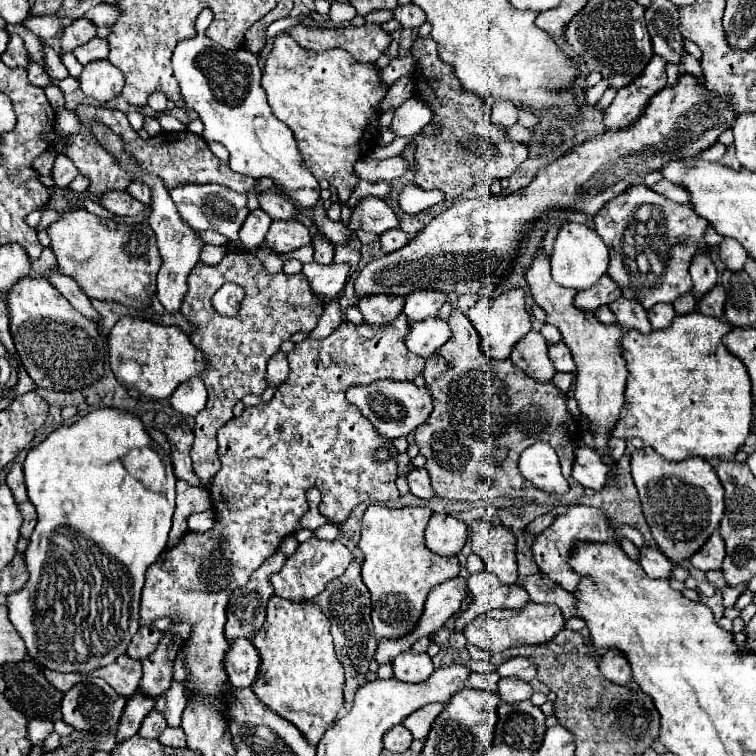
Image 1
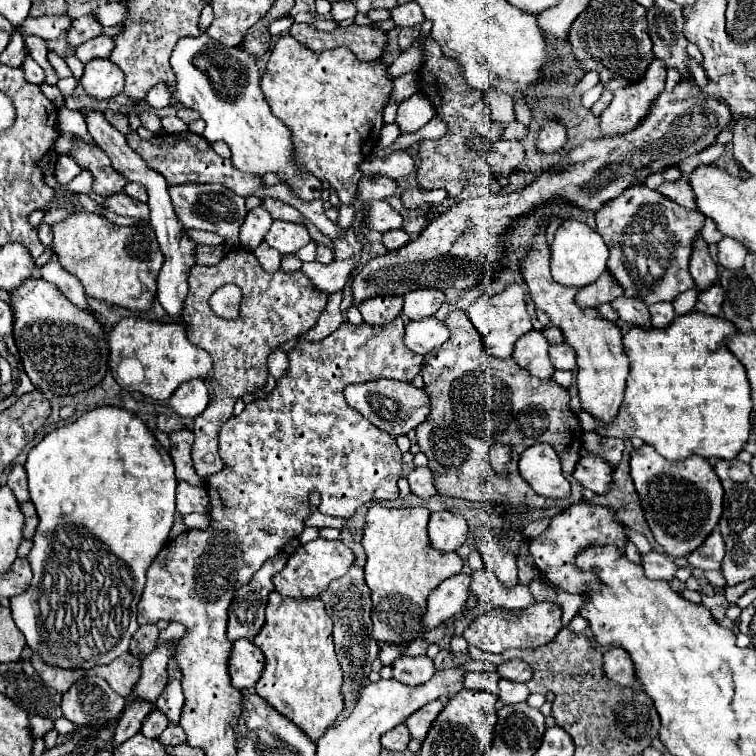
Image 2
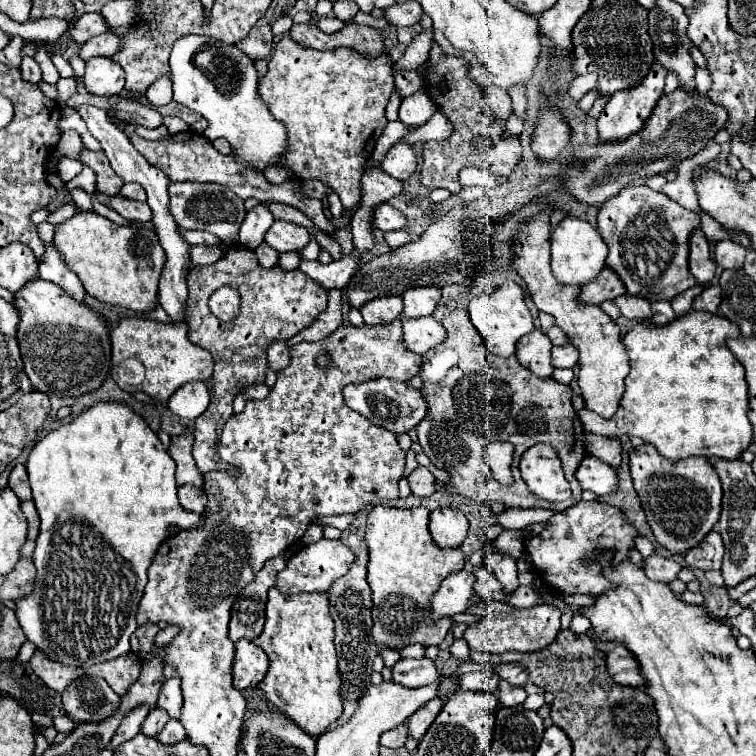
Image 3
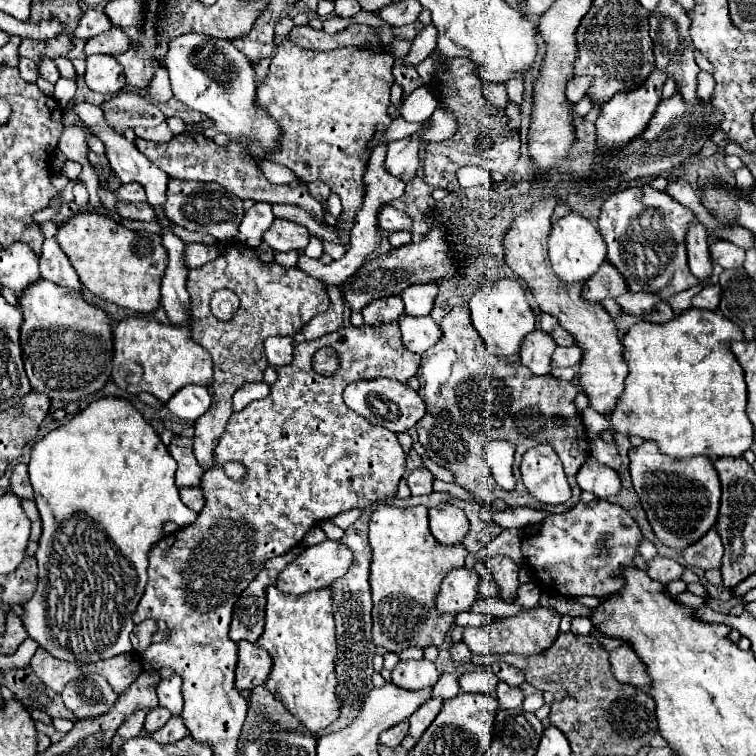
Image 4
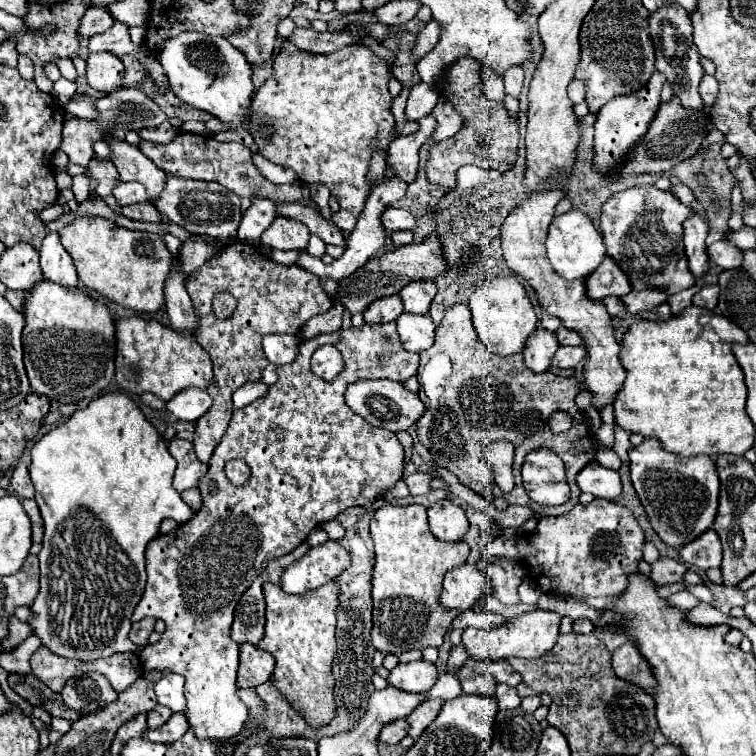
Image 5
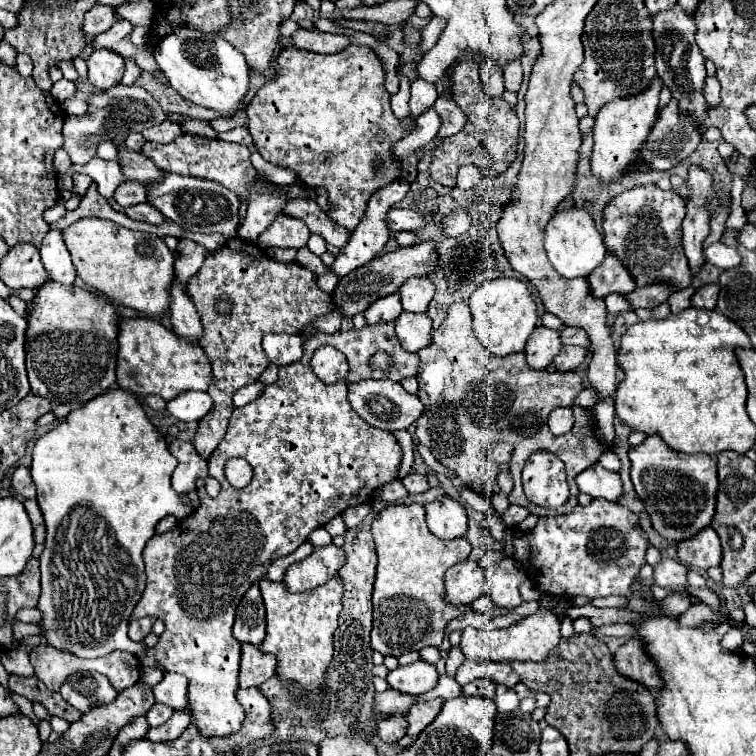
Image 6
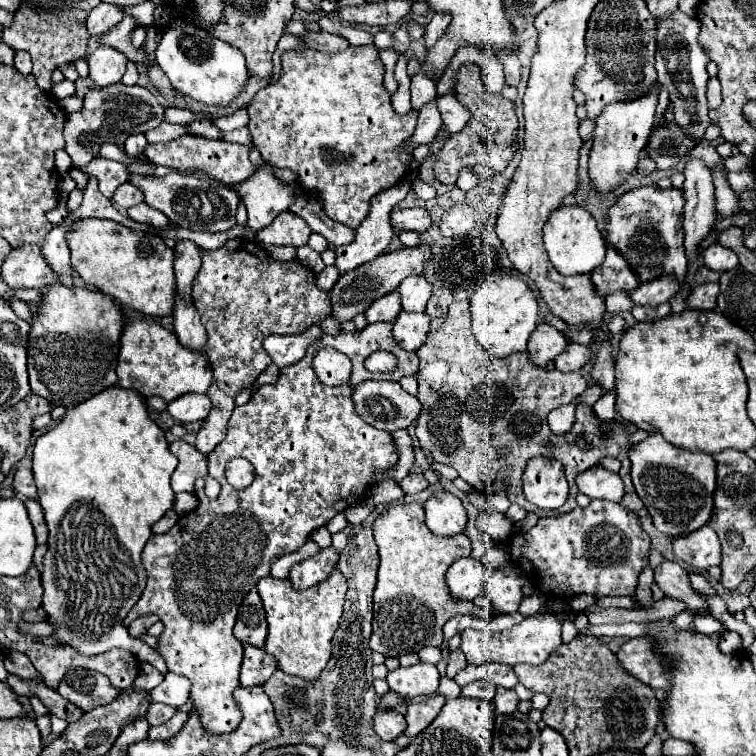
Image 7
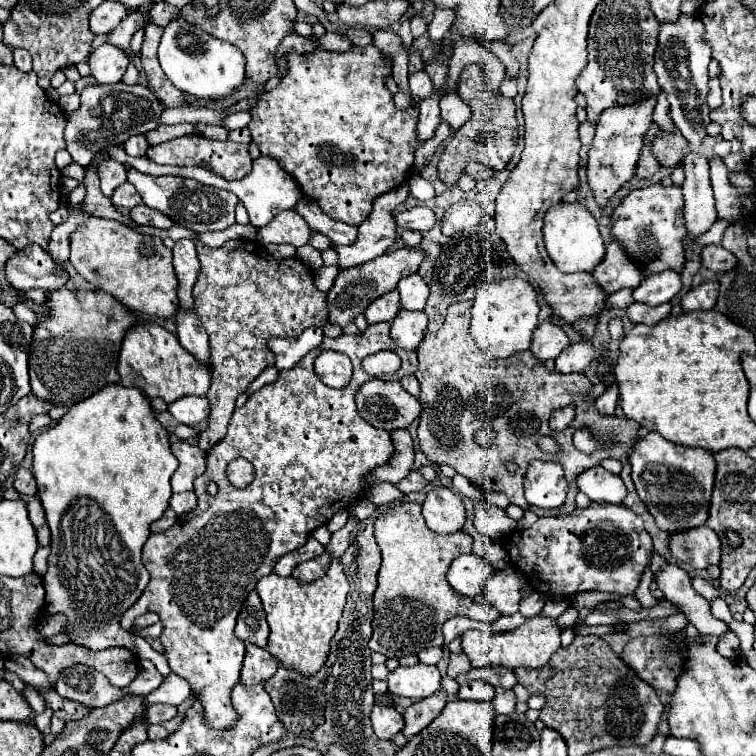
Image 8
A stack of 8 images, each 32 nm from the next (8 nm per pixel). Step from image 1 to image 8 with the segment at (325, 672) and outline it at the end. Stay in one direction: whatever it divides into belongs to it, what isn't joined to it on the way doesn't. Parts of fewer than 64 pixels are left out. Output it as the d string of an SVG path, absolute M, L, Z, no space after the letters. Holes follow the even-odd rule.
M351 516L342 530L332 534L330 544L326 546L326 552L330 554L332 562L322 578L306 584L292 576L268 574L258 582L256 592L264 604L266 620L270 624L270 638L266 650L272 656L276 656L282 666L296 668L308 676L312 672L318 672L318 668L324 664L330 652L330 640L338 628L346 594L350 590L348 580L342 572L342 554L350 544L350 532L356 524L358 524L357 520Z

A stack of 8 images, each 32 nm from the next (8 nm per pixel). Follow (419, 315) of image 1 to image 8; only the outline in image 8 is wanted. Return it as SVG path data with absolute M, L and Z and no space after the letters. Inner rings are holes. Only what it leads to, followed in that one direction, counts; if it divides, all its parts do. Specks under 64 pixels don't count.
M410 274L404 280L398 282L398 292L400 292L400 302L404 310L422 310L428 298L428 286L424 280L420 280L418 274Z

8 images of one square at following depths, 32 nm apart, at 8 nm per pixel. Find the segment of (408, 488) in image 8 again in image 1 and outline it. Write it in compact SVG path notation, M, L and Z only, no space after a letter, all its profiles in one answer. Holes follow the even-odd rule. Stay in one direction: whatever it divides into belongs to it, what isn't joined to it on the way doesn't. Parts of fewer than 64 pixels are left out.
M414 468L408 476L408 486L410 486L410 492L418 498L432 498L434 496L434 490L430 486L430 474L426 468Z

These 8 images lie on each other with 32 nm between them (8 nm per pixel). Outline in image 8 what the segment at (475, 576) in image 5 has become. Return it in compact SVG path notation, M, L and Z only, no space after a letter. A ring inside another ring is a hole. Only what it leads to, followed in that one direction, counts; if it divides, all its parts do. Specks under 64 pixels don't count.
M470 552L470 554L458 556L452 562L452 566L448 570L448 582L452 584L452 588L456 592L474 598L478 592L482 592L482 586L486 584L490 574L492 572L490 572L488 564L474 552Z

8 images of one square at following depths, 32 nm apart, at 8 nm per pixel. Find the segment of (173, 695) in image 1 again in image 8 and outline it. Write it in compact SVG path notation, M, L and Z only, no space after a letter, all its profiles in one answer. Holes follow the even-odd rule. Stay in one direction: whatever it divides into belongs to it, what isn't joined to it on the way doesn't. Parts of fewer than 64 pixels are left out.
M170 674L168 678L164 678L164 682L160 684L160 688L156 688L156 692L150 692L144 698L144 706L148 708L150 704L156 704L156 702L180 706L190 696L190 692L192 690L190 690L190 684L186 680L182 680L176 674Z

